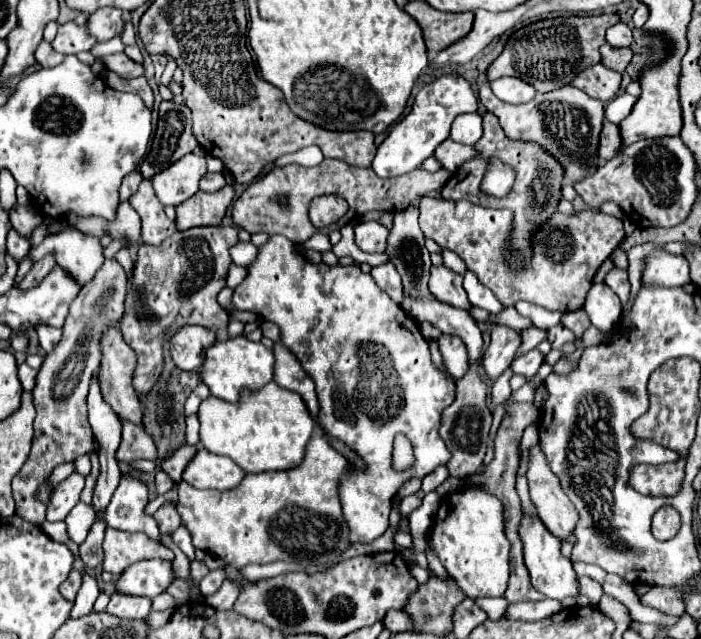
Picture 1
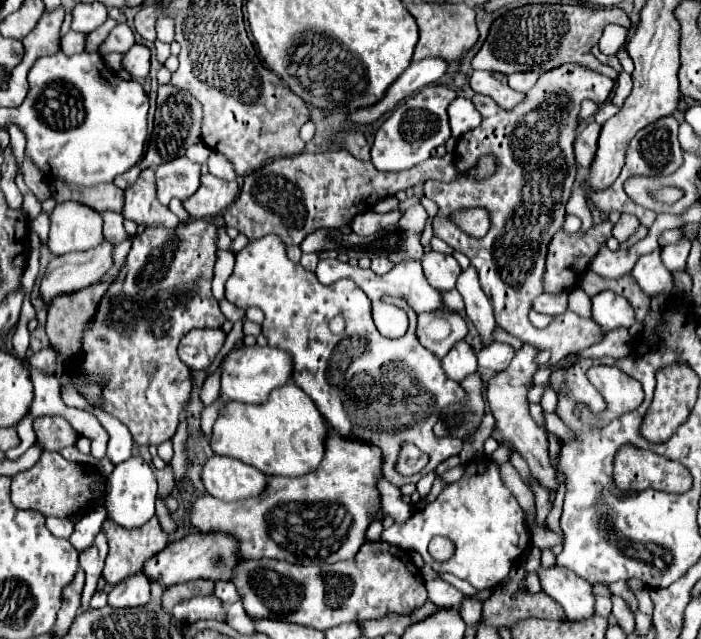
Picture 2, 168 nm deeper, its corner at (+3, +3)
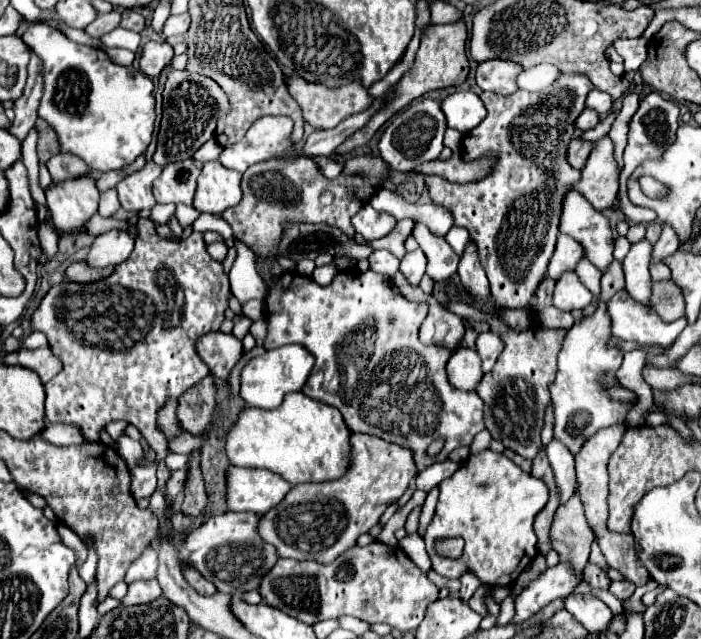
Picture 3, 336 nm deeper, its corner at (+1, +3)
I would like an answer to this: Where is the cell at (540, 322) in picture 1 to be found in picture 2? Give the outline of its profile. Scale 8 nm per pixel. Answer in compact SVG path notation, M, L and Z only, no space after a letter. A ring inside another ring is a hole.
M541 294L533 300L533 310L539 314L547 314L547 316L557 316L563 314L567 310L567 296L569 294L559 294L559 298L551 296L551 294Z

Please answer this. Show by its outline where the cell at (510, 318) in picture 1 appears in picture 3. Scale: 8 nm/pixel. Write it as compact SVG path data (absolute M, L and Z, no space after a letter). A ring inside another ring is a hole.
M469 242L461 254L461 260L459 260L459 268L457 268L457 274L461 278L461 284L465 286L465 290L469 294L473 294L477 300L481 302L487 302L489 300L489 282L487 282L487 276L485 276L485 270L479 262L479 256L477 256L477 246L473 242Z

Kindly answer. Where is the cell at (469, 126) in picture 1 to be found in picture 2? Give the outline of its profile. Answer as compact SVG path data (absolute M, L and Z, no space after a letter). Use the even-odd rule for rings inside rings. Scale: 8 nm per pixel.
M455 98L455 102L451 102L449 106L449 124L451 124L453 138L459 138L481 124L481 114L477 112L471 100Z

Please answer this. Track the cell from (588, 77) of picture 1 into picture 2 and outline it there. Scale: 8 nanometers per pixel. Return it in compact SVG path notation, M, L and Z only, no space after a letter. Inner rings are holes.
M563 64L545 72L527 92L527 102L515 110L499 110L491 98L475 94L473 104L481 112L483 120L475 130L457 140L455 168L459 170L459 176L451 182L425 182L425 196L439 206L435 218L437 224L433 224L435 236L463 252L471 260L471 266L477 268L479 284L495 310L497 328L521 338L537 350L551 352L549 361L539 366L533 376L533 388L528 392L531 403L540 403L555 362L563 360L567 354L575 354L591 344L597 344L605 336L591 318L581 318L570 310L553 317L545 329L531 326L527 312L531 310L533 298L543 292L541 278L547 242L551 242L553 234L563 226L565 204L575 182L577 162L573 156L573 140L579 104L585 98L603 104L613 90L613 84L615 82L611 78L579 64ZM485 154L495 158L495 174L481 180L471 178L469 172ZM473 206L485 206L491 212L491 230L481 240L465 236L449 220L453 210Z

